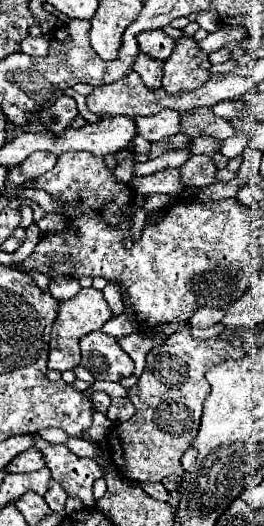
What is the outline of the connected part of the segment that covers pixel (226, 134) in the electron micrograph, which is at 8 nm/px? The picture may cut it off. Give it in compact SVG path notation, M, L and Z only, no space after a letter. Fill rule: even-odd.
M197 108L191 110L189 114L181 114L183 122L181 122L181 132L185 132L187 136L195 138L195 136L213 136L217 140L225 140L237 134L235 126L225 120L219 118L211 112L211 108Z

